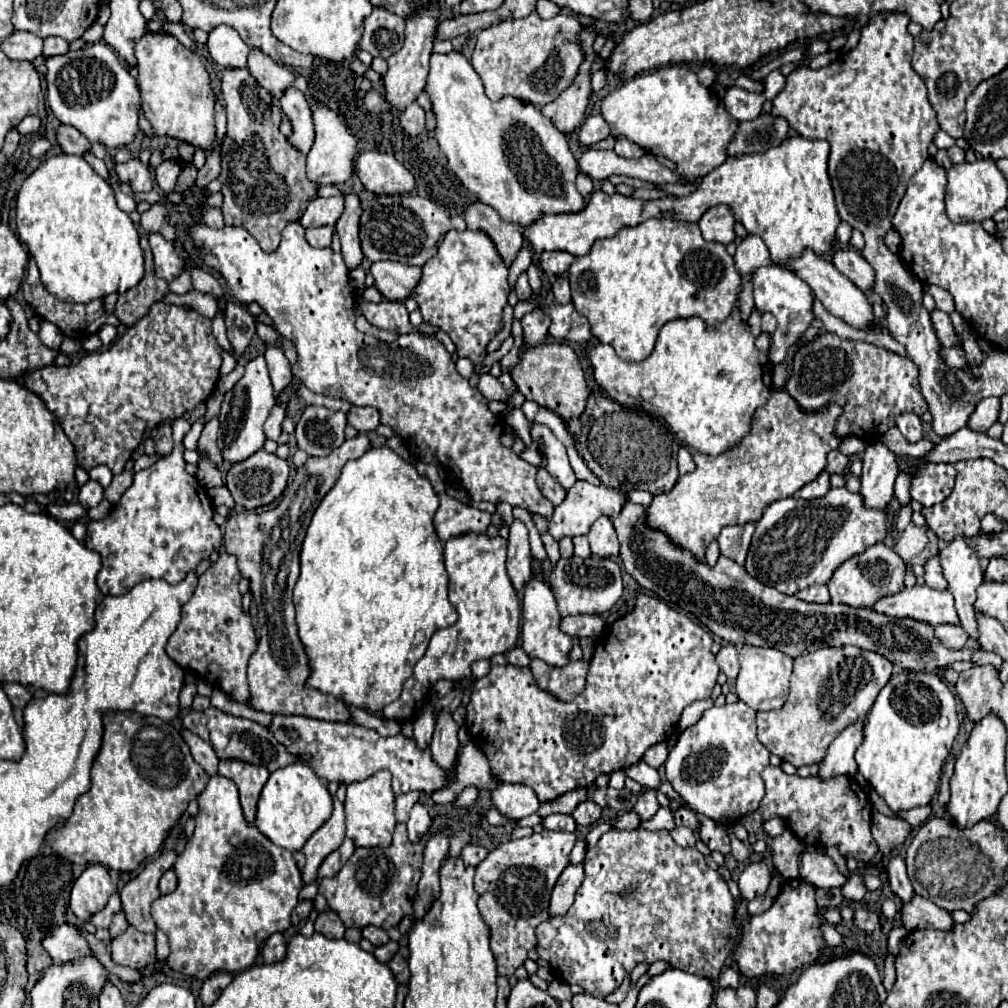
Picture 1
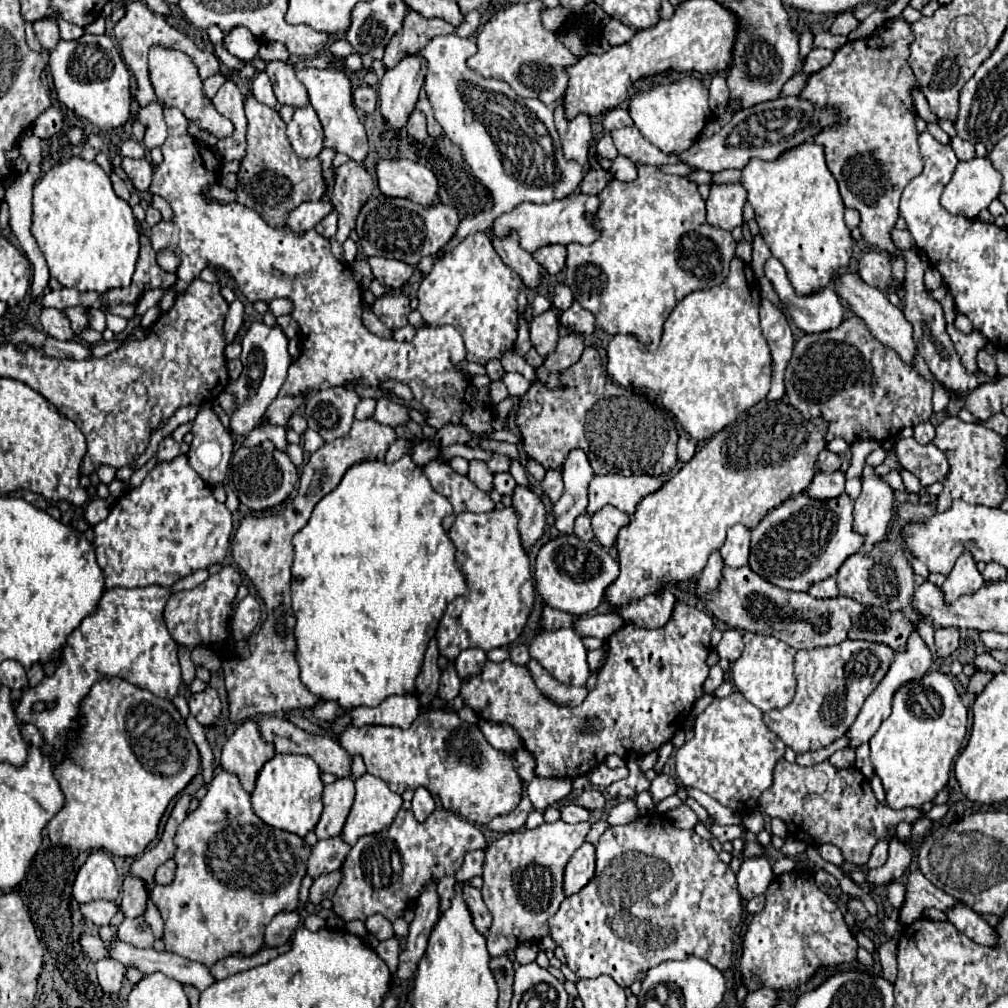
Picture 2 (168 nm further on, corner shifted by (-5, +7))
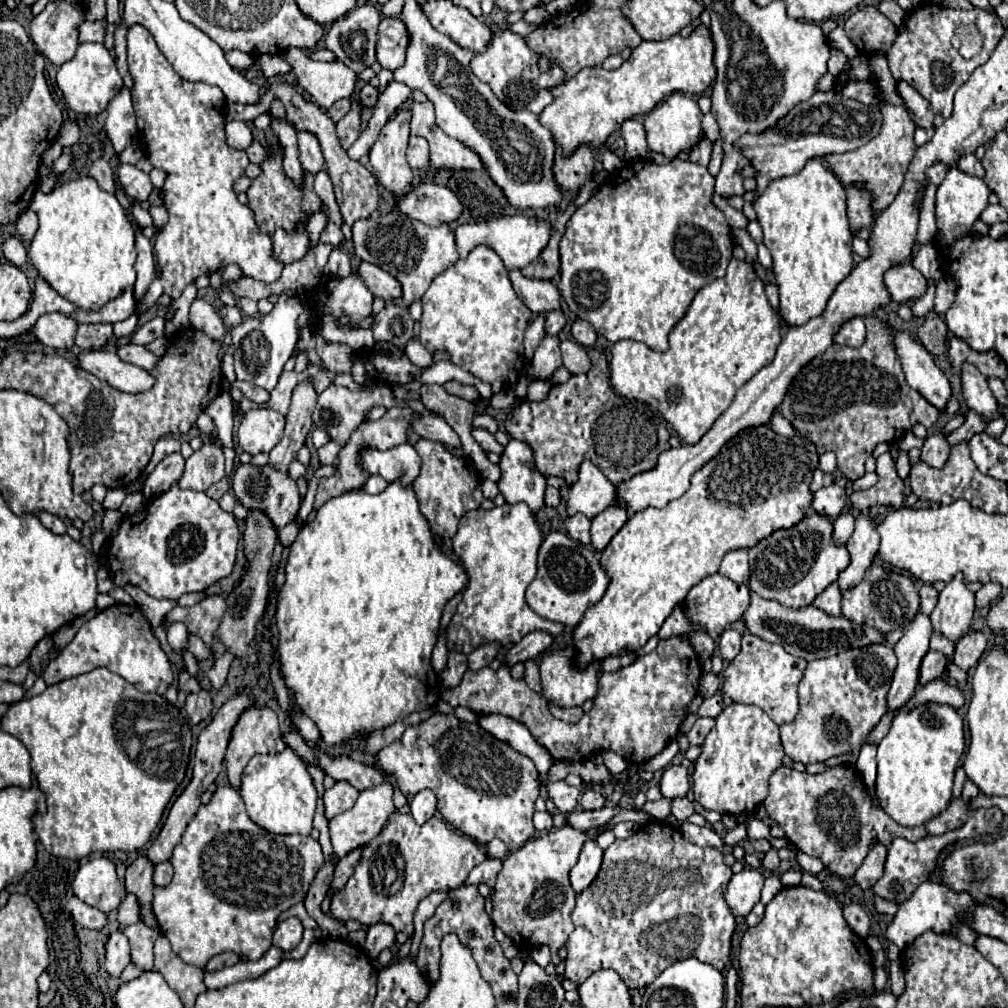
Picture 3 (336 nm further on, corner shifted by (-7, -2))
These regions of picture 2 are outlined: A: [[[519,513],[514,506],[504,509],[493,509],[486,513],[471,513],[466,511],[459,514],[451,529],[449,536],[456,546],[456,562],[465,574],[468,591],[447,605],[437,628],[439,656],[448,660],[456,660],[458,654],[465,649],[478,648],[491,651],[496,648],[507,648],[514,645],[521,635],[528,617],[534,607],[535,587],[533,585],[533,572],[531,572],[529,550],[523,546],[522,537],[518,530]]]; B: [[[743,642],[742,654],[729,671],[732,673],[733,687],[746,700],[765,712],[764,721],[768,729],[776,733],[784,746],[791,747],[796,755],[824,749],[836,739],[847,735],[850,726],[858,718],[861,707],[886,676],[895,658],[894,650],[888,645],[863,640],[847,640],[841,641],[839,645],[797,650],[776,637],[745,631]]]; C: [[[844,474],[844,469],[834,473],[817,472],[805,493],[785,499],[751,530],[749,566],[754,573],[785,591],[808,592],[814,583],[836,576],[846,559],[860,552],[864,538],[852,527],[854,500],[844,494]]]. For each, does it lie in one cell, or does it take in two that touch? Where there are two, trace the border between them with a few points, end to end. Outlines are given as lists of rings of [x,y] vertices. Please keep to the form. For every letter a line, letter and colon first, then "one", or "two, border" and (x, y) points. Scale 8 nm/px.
A: one
B: two, border (797, 650), (793, 662), (796, 680), (793, 697), (781, 708), (765, 712)
C: two, border (805, 491), (813, 498), (819, 500), (835, 498), (843, 494)

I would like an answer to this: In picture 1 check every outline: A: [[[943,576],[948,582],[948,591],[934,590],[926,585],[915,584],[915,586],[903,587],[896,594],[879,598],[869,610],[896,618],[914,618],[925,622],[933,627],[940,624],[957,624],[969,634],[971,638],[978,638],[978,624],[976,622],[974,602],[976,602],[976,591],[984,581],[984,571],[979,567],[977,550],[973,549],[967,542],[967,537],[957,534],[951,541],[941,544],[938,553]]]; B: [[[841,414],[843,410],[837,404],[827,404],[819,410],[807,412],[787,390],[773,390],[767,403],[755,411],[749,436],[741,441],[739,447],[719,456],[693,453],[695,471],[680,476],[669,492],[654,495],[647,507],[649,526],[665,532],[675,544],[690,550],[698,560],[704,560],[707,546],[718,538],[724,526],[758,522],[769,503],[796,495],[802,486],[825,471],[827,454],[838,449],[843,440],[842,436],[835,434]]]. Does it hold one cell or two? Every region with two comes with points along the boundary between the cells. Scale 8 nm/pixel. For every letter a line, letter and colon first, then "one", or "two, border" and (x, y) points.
A: two, border (948, 590), (952, 596), (955, 611), (960, 622)
B: one

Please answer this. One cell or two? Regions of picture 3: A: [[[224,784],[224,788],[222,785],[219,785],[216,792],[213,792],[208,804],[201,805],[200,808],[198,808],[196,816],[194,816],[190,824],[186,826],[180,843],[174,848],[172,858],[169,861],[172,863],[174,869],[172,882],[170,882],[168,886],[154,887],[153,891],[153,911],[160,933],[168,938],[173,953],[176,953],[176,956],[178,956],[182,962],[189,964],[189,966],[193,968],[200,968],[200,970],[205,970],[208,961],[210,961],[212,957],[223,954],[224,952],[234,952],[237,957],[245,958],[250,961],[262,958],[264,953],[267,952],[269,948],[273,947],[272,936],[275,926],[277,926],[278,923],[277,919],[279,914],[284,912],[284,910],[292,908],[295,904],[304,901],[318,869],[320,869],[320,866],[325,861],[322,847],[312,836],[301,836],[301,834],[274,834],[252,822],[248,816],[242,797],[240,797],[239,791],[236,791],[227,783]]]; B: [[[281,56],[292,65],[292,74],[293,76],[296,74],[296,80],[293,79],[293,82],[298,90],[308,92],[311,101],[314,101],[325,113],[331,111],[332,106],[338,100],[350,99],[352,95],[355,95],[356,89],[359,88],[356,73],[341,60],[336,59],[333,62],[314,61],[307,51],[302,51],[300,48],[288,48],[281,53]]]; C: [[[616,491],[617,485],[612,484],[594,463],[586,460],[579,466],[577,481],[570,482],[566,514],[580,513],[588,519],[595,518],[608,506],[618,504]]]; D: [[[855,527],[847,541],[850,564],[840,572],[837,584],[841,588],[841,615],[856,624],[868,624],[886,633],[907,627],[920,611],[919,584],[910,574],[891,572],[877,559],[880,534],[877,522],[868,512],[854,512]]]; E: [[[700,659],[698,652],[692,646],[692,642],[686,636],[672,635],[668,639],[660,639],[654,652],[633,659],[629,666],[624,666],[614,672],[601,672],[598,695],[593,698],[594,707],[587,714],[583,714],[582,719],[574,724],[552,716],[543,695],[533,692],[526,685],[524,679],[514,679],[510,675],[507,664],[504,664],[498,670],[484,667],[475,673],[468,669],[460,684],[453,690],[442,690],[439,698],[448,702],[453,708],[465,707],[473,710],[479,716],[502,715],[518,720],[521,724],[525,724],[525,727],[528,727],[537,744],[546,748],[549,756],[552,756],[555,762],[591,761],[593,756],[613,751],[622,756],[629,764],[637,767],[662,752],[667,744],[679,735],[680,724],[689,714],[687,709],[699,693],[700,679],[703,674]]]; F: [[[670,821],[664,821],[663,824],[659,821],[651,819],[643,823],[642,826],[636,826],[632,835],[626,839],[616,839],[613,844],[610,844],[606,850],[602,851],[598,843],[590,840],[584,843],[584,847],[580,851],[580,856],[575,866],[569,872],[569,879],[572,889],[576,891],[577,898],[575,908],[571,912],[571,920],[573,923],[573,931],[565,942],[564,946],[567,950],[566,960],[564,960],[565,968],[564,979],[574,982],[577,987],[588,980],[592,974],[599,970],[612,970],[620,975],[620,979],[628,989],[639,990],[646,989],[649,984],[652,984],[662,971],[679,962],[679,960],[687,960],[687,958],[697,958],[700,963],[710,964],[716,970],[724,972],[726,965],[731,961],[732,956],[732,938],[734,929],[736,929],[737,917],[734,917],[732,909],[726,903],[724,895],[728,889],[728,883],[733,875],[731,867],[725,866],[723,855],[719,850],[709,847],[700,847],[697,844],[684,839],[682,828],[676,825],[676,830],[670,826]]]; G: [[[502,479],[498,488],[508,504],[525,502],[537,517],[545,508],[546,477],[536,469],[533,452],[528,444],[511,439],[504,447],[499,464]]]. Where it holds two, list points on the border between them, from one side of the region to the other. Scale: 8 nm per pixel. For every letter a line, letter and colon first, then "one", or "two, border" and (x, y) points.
A: one
B: one
C: one
D: two, border (876, 558), (857, 583), (841, 592)
E: one
F: two, border (603, 851), (602, 861), (597, 873), (591, 882), (577, 895)
G: one

